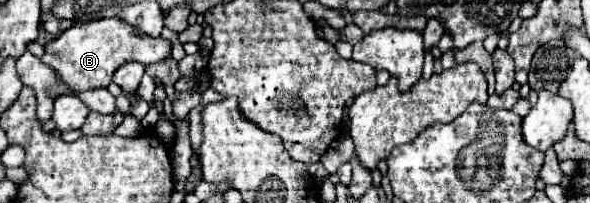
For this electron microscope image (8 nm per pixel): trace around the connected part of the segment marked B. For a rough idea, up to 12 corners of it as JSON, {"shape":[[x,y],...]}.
{"shape":[[122,20],[76,24],[40,60],[72,92],[108,88],[126,62],[168,58],[168,40]]}

